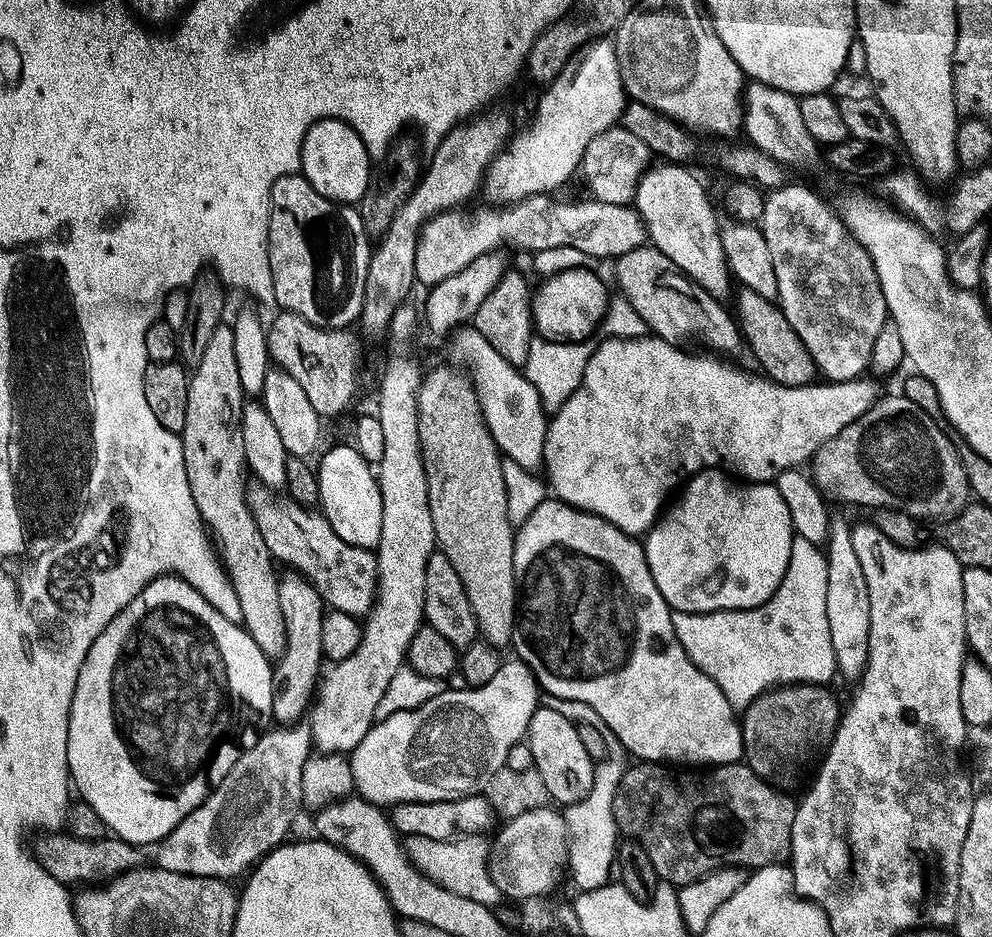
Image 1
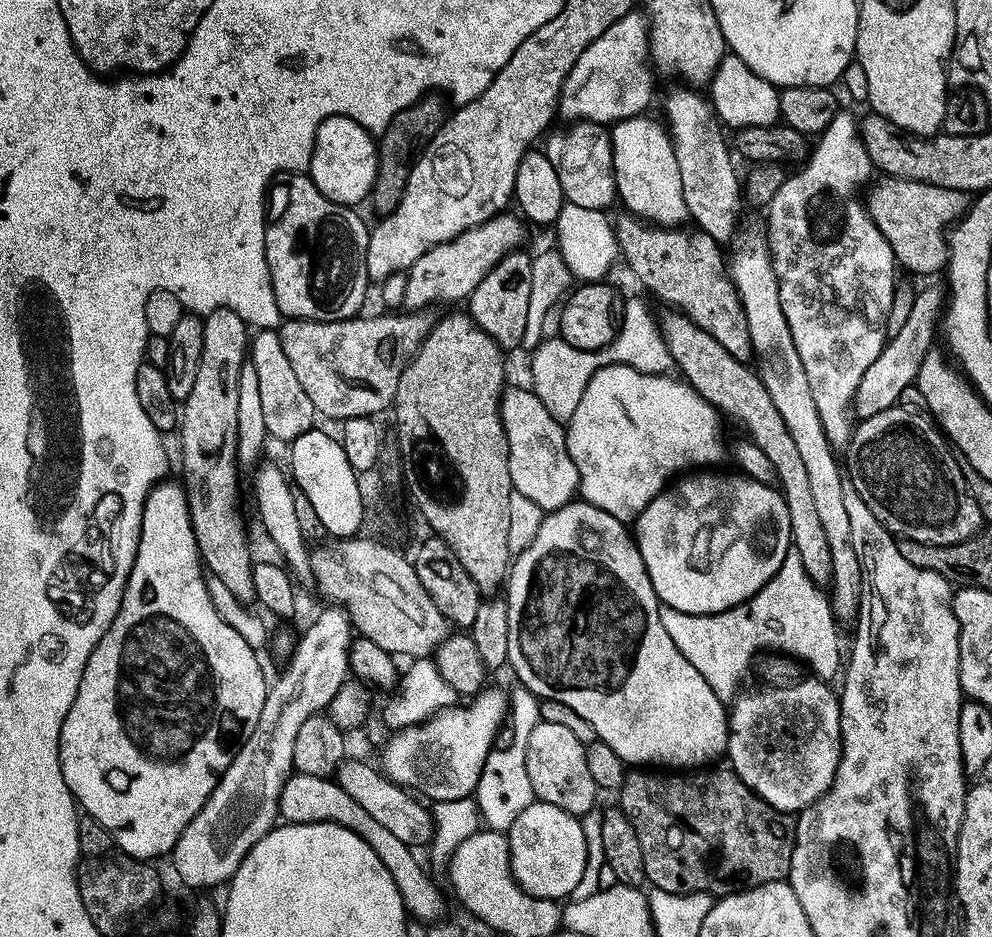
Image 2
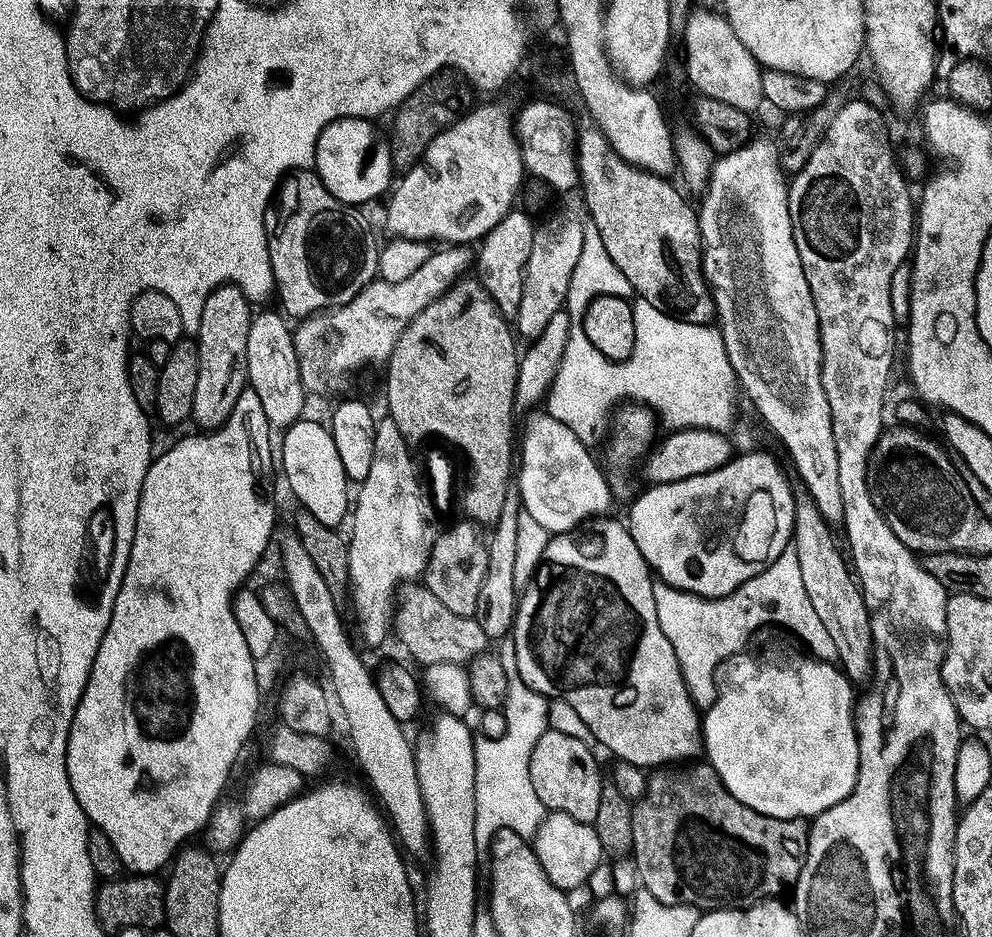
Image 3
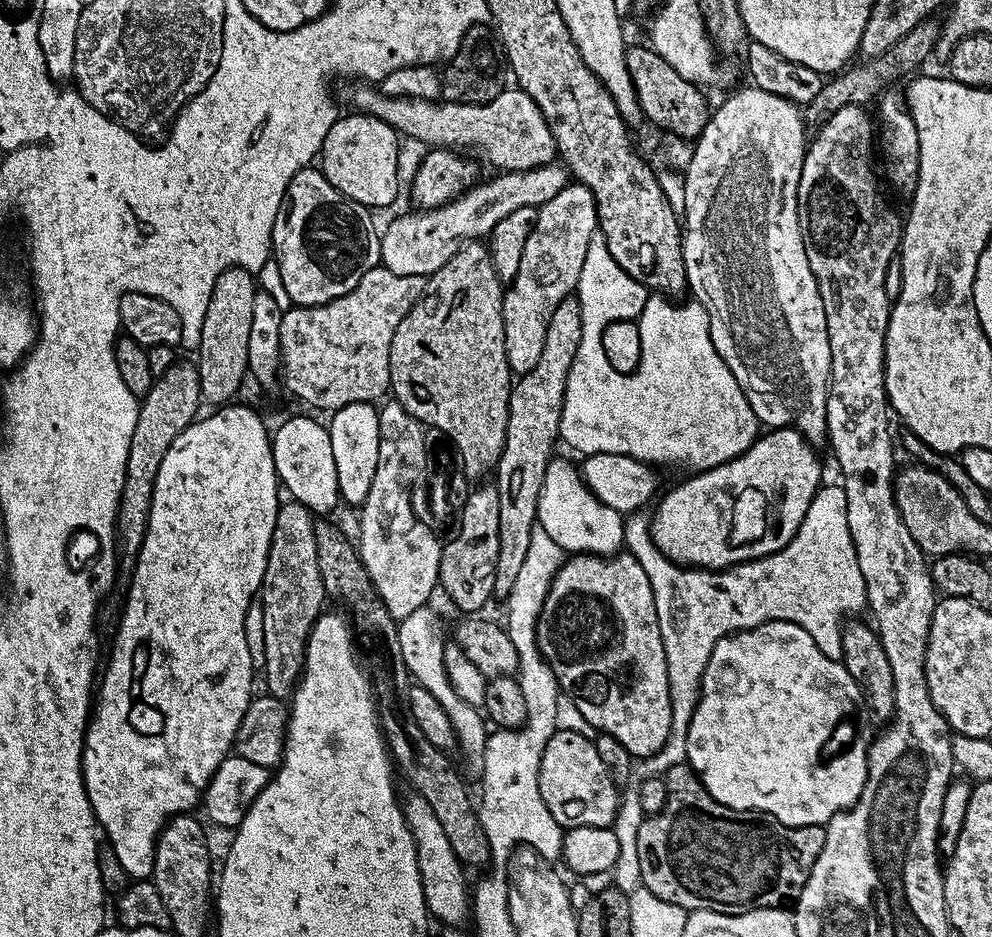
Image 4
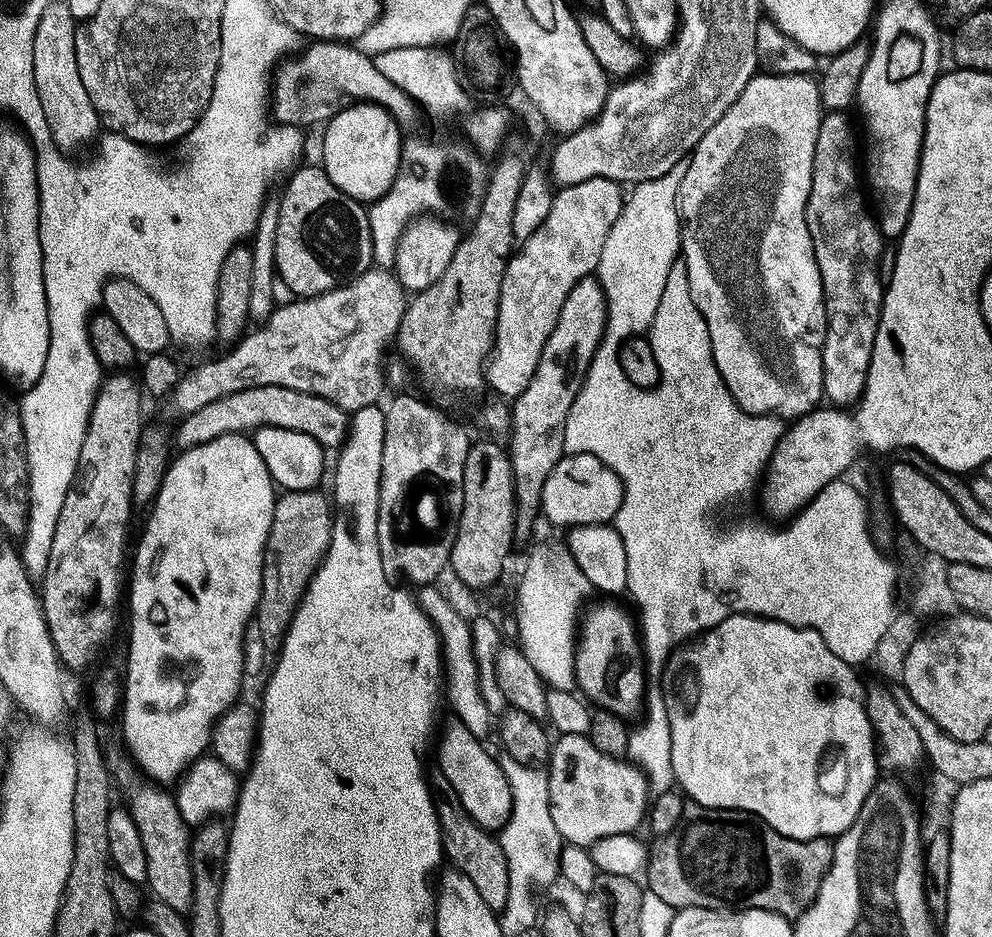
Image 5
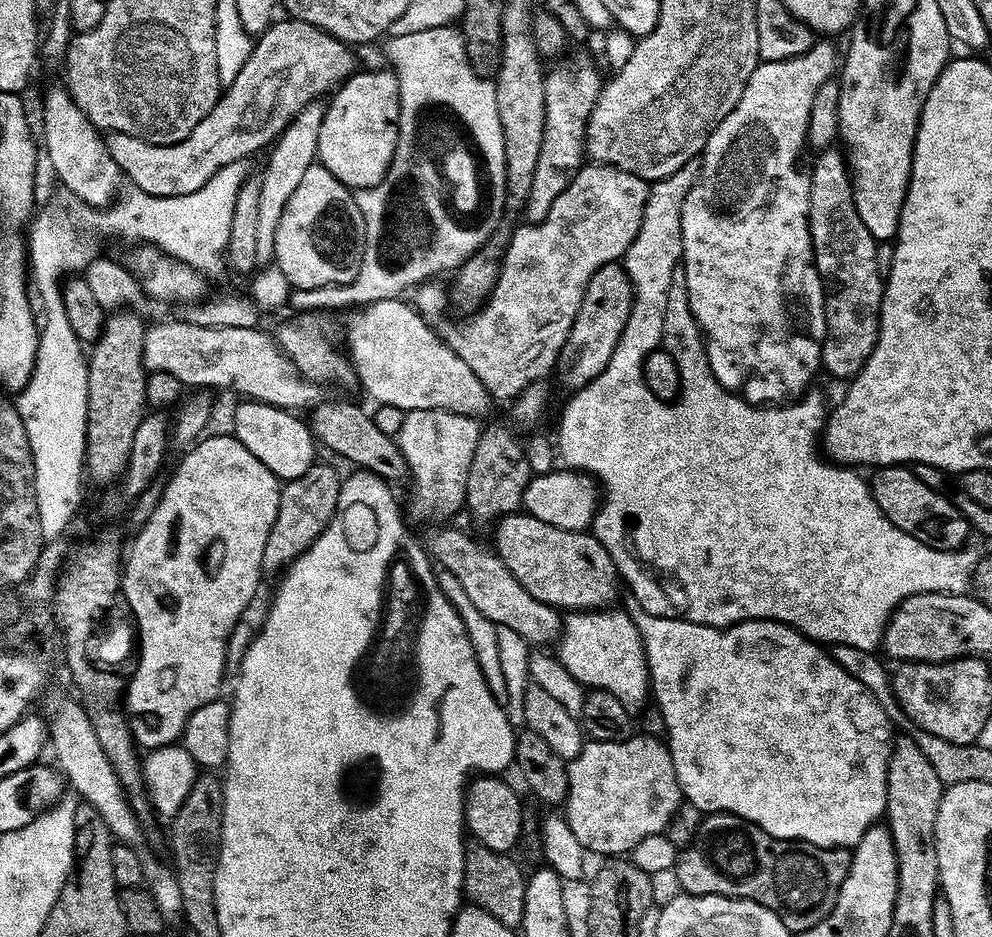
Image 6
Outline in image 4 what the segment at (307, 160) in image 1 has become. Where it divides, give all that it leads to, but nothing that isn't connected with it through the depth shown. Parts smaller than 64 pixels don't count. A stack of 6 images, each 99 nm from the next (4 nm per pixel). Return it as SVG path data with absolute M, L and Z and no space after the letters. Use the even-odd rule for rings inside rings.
M363 114L341 115L330 126L326 134L324 144L320 148L318 167L324 173L330 186L338 189L346 198L354 202L366 205L369 210L376 208L388 208L396 200L400 192L400 143L401 137L386 122L382 122L373 116Z

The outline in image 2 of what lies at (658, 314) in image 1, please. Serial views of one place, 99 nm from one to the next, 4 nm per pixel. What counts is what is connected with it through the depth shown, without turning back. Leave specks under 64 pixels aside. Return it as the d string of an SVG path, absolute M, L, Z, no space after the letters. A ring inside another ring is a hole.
M668 310L664 317L659 317L658 323L660 333L664 335L668 346L668 353L672 355L675 367L680 367L683 379L721 413L733 416L738 423L744 424L745 430L749 432L745 433L752 443L758 446L758 450L762 450L762 454L766 454L766 458L770 458L790 514L791 547L802 558L802 566L810 579L817 586L827 585L832 579L830 545L826 542L826 533L814 506L810 478L806 475L806 466L802 466L802 454L798 454L798 446L794 446L794 438L786 422L782 422L782 414L778 414L759 375L753 369L751 372L744 360L734 358L734 354L730 354L730 350L726 350L726 346L722 346L718 338L699 328L684 313Z

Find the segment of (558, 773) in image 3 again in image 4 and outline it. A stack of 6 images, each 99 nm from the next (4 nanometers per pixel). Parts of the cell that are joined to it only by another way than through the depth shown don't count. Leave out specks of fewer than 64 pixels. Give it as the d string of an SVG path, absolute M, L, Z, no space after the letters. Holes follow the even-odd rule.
M557 730L552 733L546 750L542 750L538 786L546 810L554 814L560 827L567 830L578 826L609 827L616 819L621 793L613 784L602 758L598 758L595 743L574 730Z

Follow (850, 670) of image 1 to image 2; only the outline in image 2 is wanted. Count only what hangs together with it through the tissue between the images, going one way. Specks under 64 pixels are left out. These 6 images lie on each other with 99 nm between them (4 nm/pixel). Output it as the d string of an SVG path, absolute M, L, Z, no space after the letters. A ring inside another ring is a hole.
M763 235L754 237L745 248L738 249L730 256L730 275L736 283L736 293L740 295L747 316L751 351L754 356L756 352L760 359L760 381L766 386L778 414L782 414L782 422L786 422L794 438L794 446L798 446L798 454L802 454L802 466L806 466L806 475L810 478L814 506L826 533L826 542L830 545L832 614L840 622L852 620L859 612L861 615L866 585L858 553L854 550L854 538L850 538L850 517L844 497L846 480L841 465L840 468L836 465L837 453L828 443L818 406L814 406L814 394L810 390L810 381L806 378L806 366L802 366L802 358L798 356L788 319L780 305L780 282L776 278L776 269Z

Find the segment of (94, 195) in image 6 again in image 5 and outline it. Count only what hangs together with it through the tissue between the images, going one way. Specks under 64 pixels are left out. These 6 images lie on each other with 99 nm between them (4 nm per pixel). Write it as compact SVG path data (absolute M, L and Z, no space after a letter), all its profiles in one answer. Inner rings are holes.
M50 2L42 18L38 18L38 30L34 30L34 86L42 102L42 114L46 114L48 129L62 150L80 148L92 139L93 143L102 128L94 102L90 102L90 94L86 94L86 86L82 86L82 74L78 74L78 58L74 54L77 27L78 21L62 2Z

